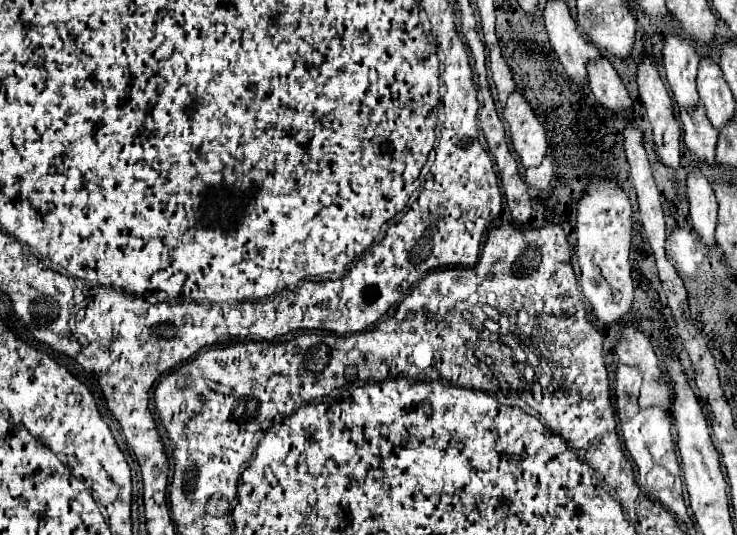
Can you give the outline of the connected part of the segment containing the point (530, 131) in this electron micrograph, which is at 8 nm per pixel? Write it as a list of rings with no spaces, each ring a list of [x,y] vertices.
[[[518,89],[510,93],[502,115],[510,125],[510,139],[514,151],[520,157],[520,163],[524,167],[538,167],[548,149],[546,131],[538,123],[530,103],[524,99],[524,95]]]

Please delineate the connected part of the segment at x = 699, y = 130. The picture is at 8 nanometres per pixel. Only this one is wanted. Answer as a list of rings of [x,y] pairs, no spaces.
[[[696,105],[696,109],[680,109],[680,119],[684,127],[684,143],[694,159],[712,165],[718,129],[714,129],[708,121],[704,107]]]

